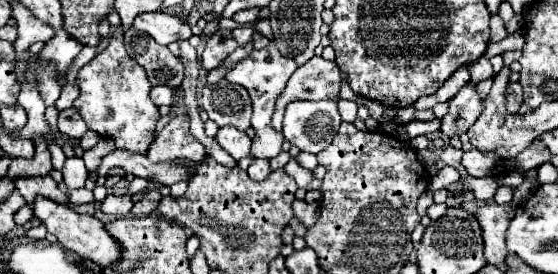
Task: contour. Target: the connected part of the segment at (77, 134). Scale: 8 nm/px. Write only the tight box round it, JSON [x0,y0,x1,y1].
[57,108,87,138]

